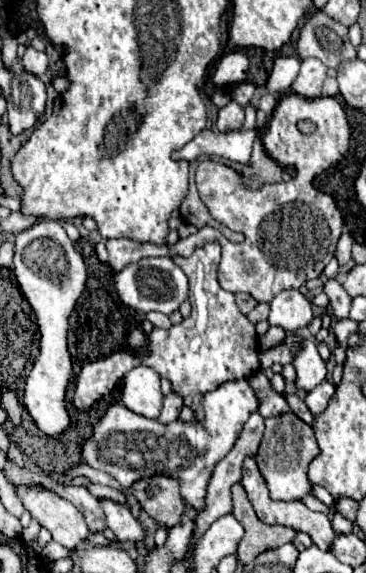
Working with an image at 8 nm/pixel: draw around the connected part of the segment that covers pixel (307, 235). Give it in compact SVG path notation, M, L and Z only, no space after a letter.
M204 159L196 171L196 187L210 215L228 229L242 231L246 239L242 243L233 243L218 230L208 226L170 247L134 243L132 239L108 239L108 263L112 265L114 273L144 257L190 255L194 247L215 241L222 247L218 267L218 281L222 289L230 293L248 291L258 303L270 303L278 291L296 289L308 279L320 277L328 261L334 257L344 221L334 199L322 191L316 191L312 183L304 183L294 177L286 183L280 181L260 189L248 189L234 169L212 159Z

